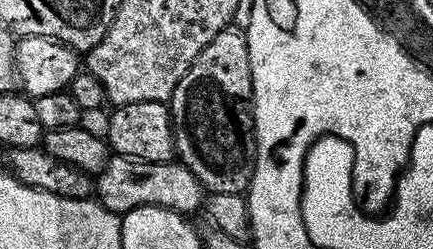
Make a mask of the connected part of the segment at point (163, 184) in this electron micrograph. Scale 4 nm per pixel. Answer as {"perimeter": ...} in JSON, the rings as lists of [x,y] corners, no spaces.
{"perimeter":[[[111,157],[103,170],[96,175],[96,198],[105,210],[116,215],[126,214],[141,206],[163,206],[165,210],[175,210],[177,214],[190,216],[193,210],[201,211],[204,206],[204,187],[193,172],[175,160],[173,162],[141,162],[135,158]]]}

